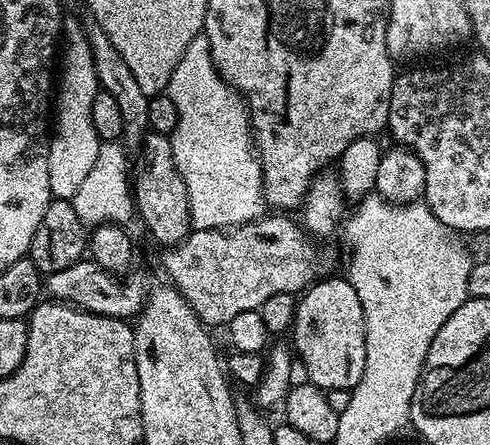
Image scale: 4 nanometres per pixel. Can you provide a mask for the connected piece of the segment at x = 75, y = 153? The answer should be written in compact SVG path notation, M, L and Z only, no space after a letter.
M64 18L61 23L61 31L65 36L65 42L61 47L61 67L63 72L58 72L57 86L53 91L53 130L49 135L49 146L47 149L47 160L49 161L49 189L56 199L70 199L75 196L77 189L81 189L85 177L93 169L97 162L100 137L97 129L93 129L93 101L100 91L97 81L97 69L93 69L93 53L87 40L86 30L75 19Z

